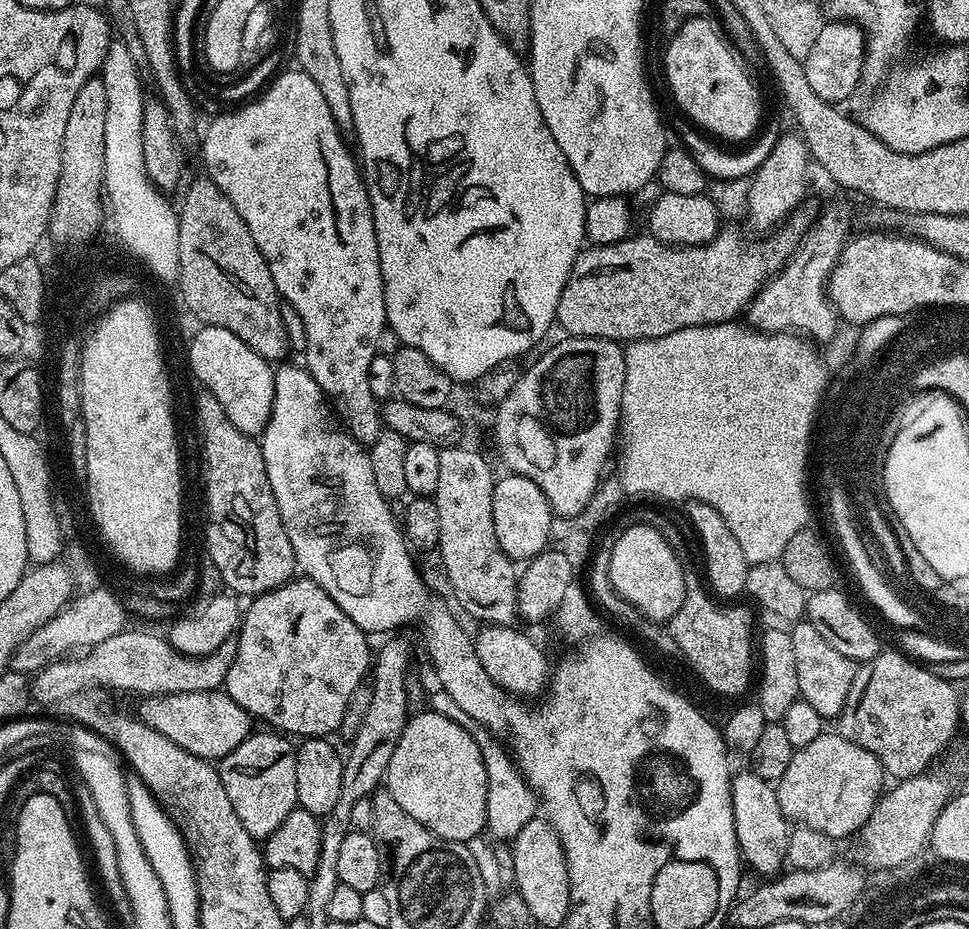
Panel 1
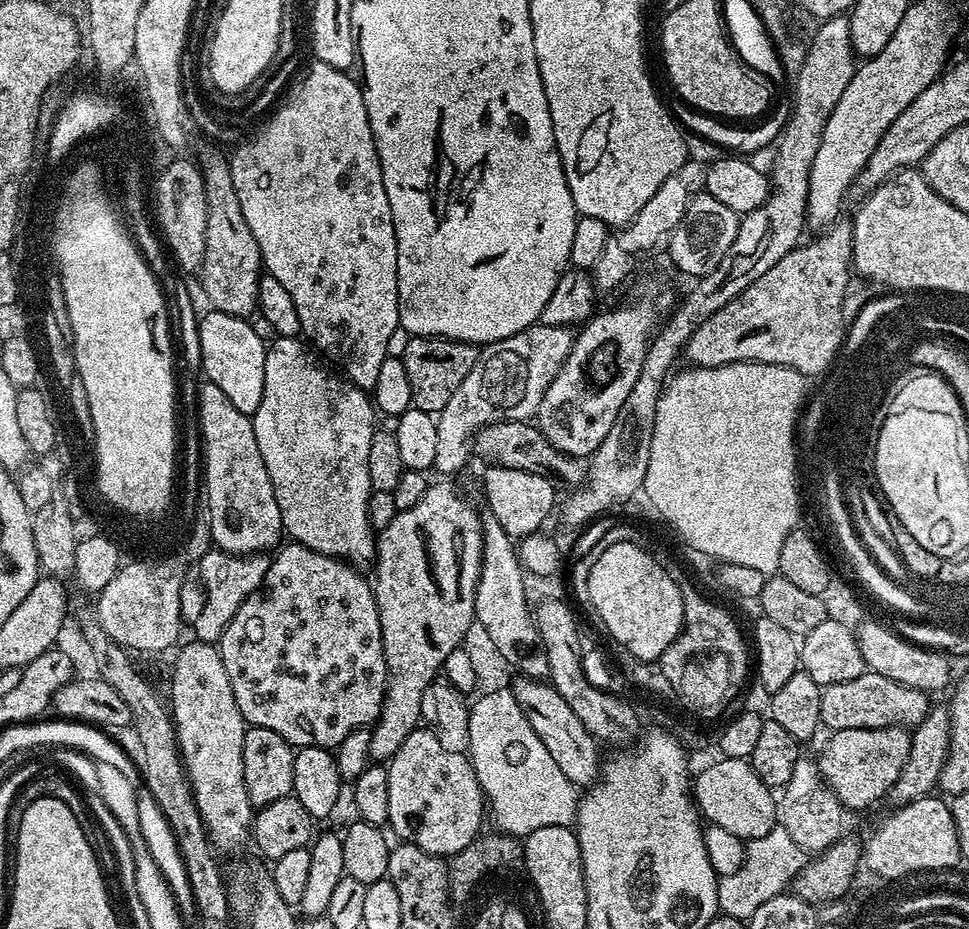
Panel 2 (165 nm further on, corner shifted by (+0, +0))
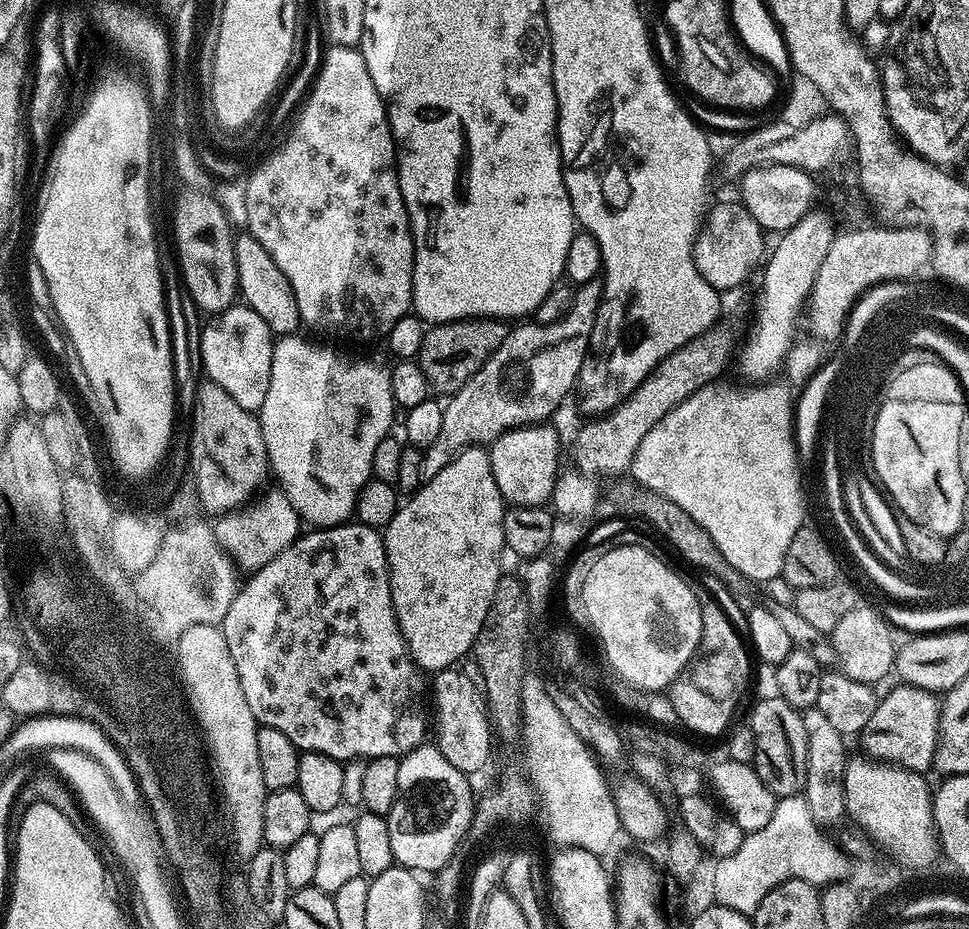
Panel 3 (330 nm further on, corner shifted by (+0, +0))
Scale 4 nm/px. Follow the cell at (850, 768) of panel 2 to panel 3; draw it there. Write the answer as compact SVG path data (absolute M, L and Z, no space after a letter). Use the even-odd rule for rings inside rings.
M903 682L897 683L897 688L892 688L889 690L885 696L882 696L882 699L877 703L876 709L874 710L874 714L870 718L870 722L864 728L862 733L862 739L864 739L864 744L869 753L873 757L881 758L886 761L889 761L894 764L901 764L904 768L909 768L911 772L919 772L921 774L927 773L927 768L931 769L933 765L936 763L936 748L940 742L940 707L942 705L942 700L939 695L935 692L927 692L925 688L915 688L913 684L905 684Z

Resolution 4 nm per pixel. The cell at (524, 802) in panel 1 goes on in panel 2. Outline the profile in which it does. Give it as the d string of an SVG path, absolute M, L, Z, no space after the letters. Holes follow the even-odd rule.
M506 687L477 698L478 700L471 701L468 709L469 746L466 755L472 762L472 769L479 780L490 814L493 814L499 827L497 829L505 835L523 838L544 826L570 826L579 809L580 796L577 787L560 771L548 749L534 732L526 711L515 698L513 689Z

